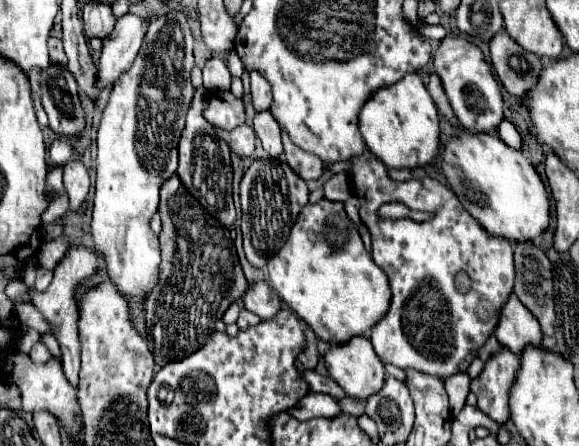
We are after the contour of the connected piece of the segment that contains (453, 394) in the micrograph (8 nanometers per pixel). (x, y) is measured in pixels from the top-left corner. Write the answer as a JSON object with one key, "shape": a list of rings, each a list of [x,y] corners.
{"shape":[[[455,374],[455,378],[445,380],[445,390],[449,394],[449,404],[451,404],[453,416],[457,416],[461,412],[461,408],[465,406],[465,398],[469,394],[469,384],[471,384],[471,378],[467,374]]]}

